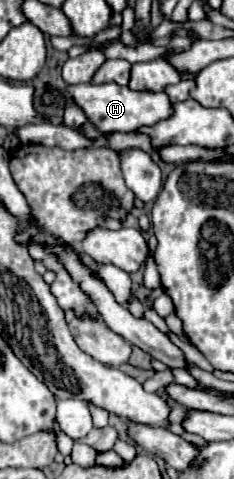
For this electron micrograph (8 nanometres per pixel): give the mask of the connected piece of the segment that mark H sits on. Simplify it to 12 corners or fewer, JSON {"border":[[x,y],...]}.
{"border":[[116,83],[68,85],[66,97],[102,131],[170,119],[166,93]]}

